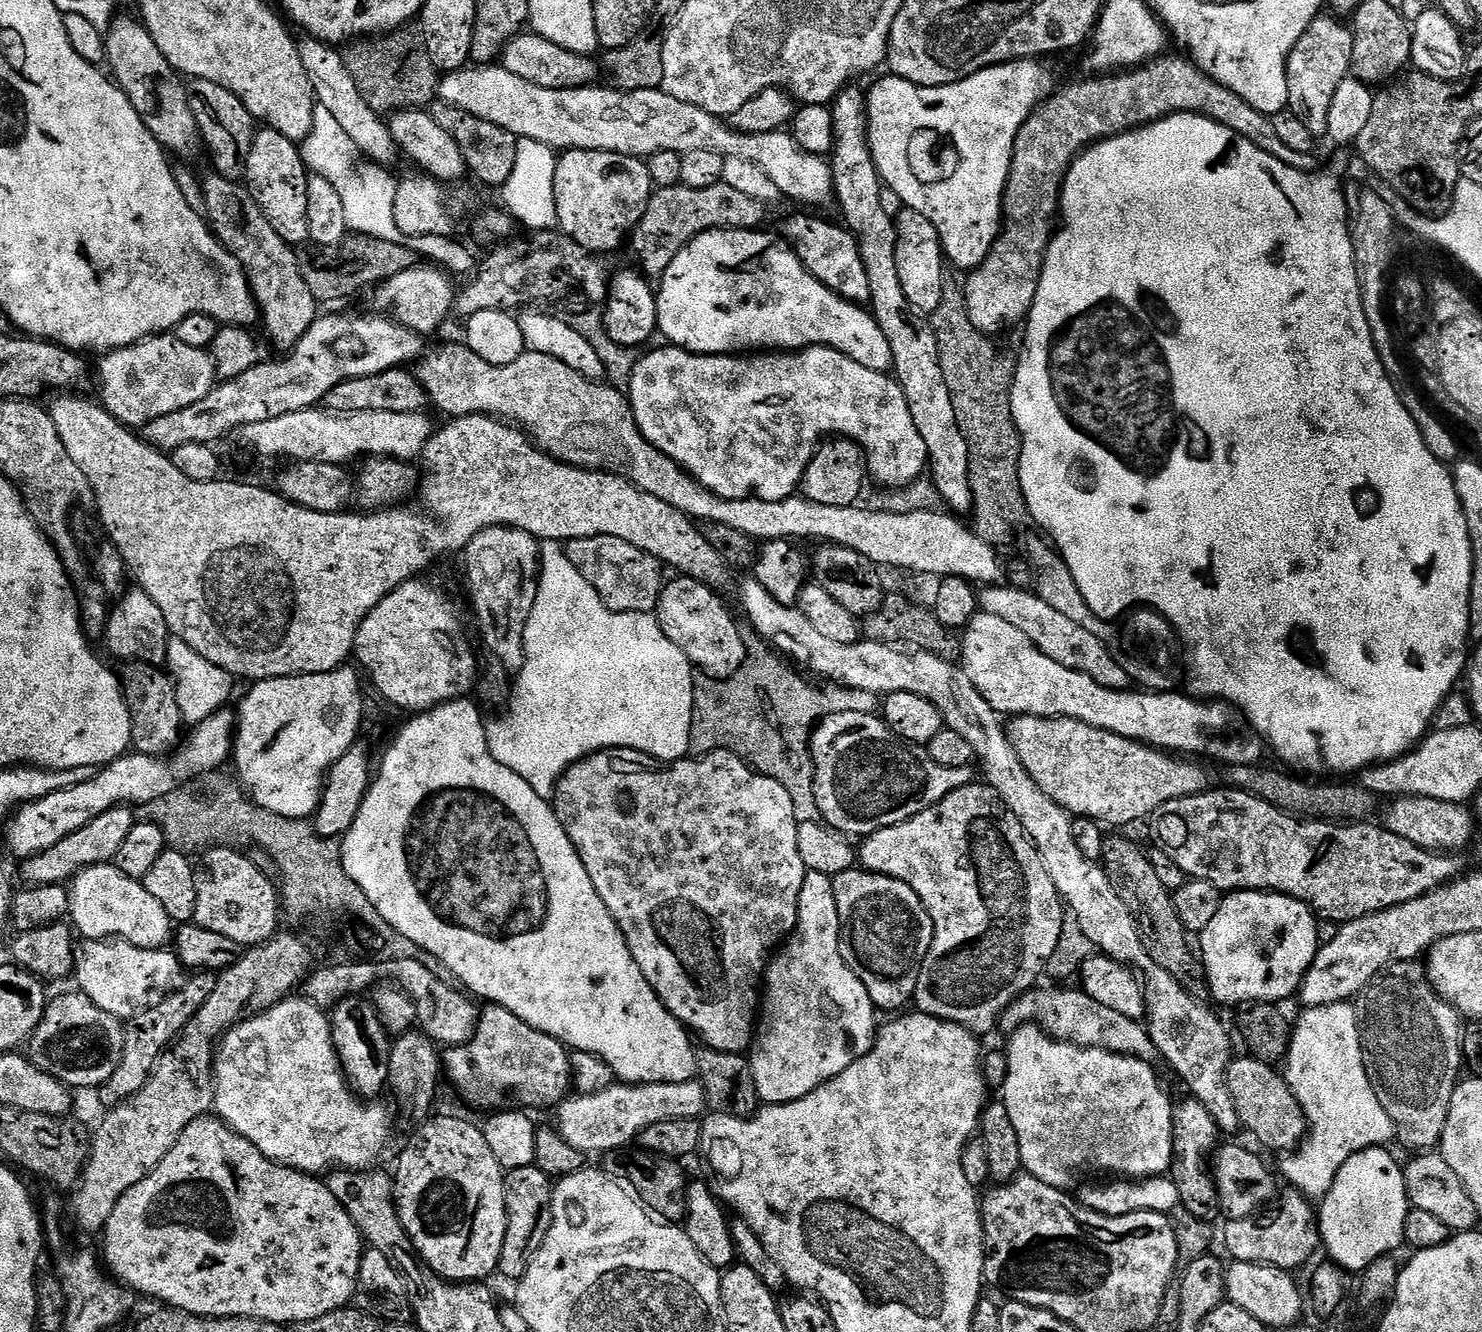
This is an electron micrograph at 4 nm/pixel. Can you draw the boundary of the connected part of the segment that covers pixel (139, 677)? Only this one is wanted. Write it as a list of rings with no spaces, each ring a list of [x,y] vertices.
[[[128,662],[123,668],[122,687],[124,700],[130,710],[132,748],[147,756],[167,757],[173,751],[170,742],[177,745],[181,743],[180,727],[186,720],[186,713],[178,706],[176,684],[167,671],[161,670],[155,664]]]

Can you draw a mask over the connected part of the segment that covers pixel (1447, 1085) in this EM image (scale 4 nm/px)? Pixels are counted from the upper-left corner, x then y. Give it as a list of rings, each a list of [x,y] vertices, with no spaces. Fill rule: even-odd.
[[[1419,959],[1399,960],[1387,964],[1355,997],[1356,1021],[1360,1027],[1360,1048],[1364,1052],[1364,1065],[1382,1110],[1390,1114],[1396,1127],[1395,1139],[1412,1150],[1432,1150],[1444,1133],[1450,1110],[1450,1098],[1461,1079],[1462,1017],[1453,1004],[1448,1004],[1428,981],[1428,969]]]

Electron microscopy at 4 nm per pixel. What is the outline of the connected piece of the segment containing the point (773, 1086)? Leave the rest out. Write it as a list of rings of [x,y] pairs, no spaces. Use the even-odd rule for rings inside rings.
[[[805,871],[802,894],[798,898],[796,930],[764,970],[762,999],[750,1049],[757,1097],[765,1105],[789,1104],[842,1074],[846,1066],[872,1049],[872,1015],[877,1012],[866,986],[862,986],[854,970],[846,966],[840,953],[840,919],[834,902],[832,877]]]

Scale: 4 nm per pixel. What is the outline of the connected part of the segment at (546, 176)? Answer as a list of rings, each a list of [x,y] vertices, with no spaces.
[[[525,140],[516,141],[516,157],[514,158],[514,170],[510,170],[510,178],[505,182],[502,195],[504,195],[503,207],[517,225],[529,228],[529,233],[551,233],[558,225],[558,206],[554,198],[554,174],[558,159],[557,149],[542,142]]]

